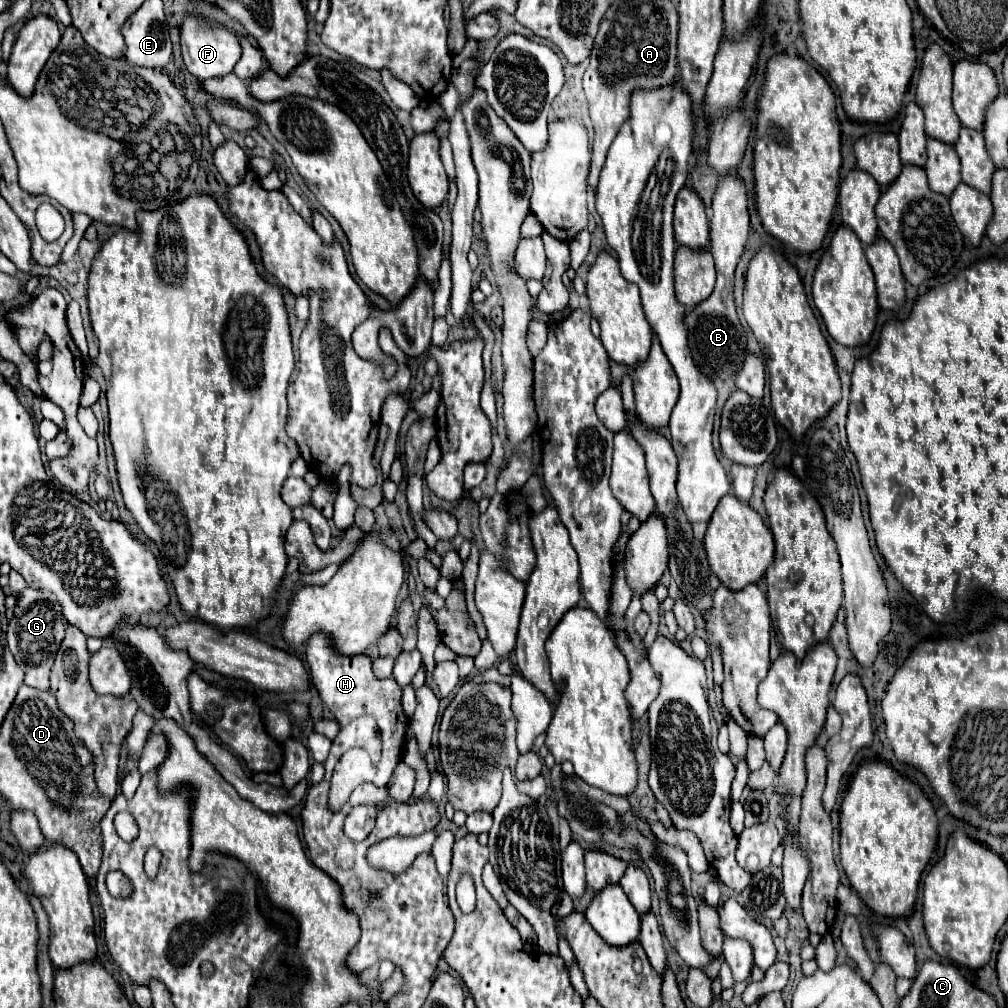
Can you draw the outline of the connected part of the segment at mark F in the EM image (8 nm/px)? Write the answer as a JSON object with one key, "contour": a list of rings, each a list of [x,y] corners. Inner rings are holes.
{"contour":[[[187,12],[183,16],[183,22],[179,26],[179,38],[185,66],[199,80],[229,74],[237,64],[237,60],[241,58],[241,46],[237,44],[237,36],[223,26],[207,22],[207,18],[203,18],[197,12]]]}

